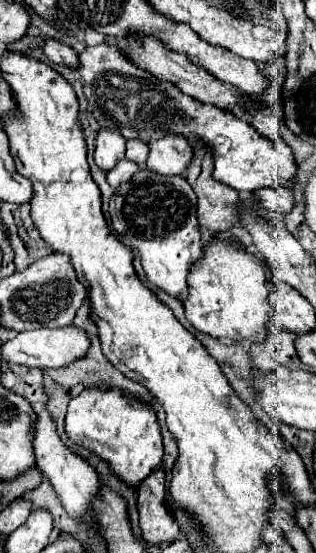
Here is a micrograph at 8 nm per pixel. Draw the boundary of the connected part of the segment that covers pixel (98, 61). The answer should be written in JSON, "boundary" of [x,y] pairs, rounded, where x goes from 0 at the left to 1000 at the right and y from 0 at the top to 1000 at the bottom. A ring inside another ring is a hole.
{"boundary":[[[339,80],[275,87],[263,98],[250,98],[250,108],[256,119],[244,130],[256,134],[269,152],[282,203],[320,231],[364,231],[402,253],[434,250],[453,257],[503,250],[528,239],[573,239],[604,260],[617,260],[617,253],[636,250],[674,275],[680,325],[725,333],[756,347],[820,344],[801,351],[820,354],[820,376],[832,376],[832,391],[845,394],[896,394],[927,380],[934,358],[921,344],[877,340],[877,333],[921,336],[940,315],[927,271],[889,250],[877,250],[870,257],[832,250],[807,239],[801,228],[737,210],[731,203],[693,203],[693,195],[668,188],[655,192],[630,188],[623,181],[604,181],[604,174],[566,166],[554,152],[516,145],[503,148],[491,137],[421,119],[408,105],[396,105],[370,87],[351,87]],[[560,217],[573,217],[573,228],[560,228]]]}

